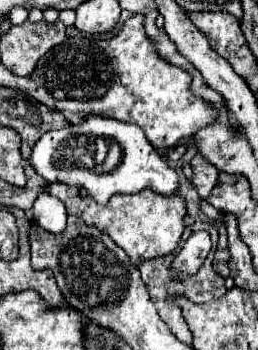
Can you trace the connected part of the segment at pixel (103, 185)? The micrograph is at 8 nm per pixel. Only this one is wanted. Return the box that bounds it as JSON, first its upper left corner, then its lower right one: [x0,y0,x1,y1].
[28,114,178,206]

